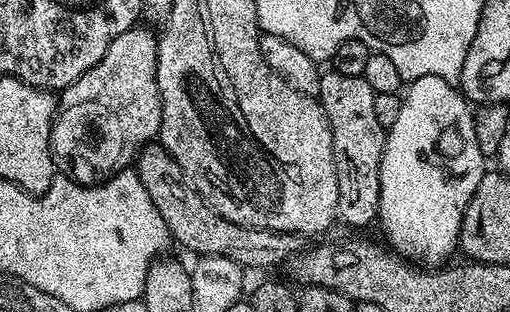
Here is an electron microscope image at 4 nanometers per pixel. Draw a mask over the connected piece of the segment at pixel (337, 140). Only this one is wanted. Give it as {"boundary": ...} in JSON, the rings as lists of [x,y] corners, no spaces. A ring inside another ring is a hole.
{"boundary":[[[330,69],[321,74],[317,98],[333,129],[333,155],[339,180],[338,219],[349,226],[369,226],[378,221],[379,168],[385,151],[386,131],[375,117],[375,94],[364,76],[343,76]]]}

